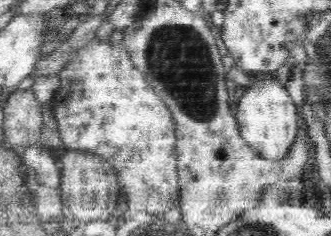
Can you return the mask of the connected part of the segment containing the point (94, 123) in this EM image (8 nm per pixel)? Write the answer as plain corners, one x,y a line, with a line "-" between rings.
94,39
78,49
75,59
65,65
60,73
60,83
53,101
67,102
68,115
57,115
57,123
61,129
60,139
64,147
67,150
93,152
110,164
115,170
117,185
121,185
127,195
131,195
133,185
133,197
127,197
125,207
169,207
171,201
176,199
178,191
172,113
147,85
145,76
133,67
123,47

